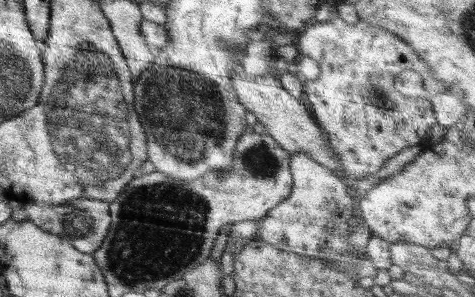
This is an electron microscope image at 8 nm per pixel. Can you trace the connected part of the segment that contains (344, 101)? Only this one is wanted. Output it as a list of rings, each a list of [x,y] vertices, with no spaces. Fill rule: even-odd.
[[[336,18],[332,21],[314,21],[294,38],[298,51],[304,57],[311,57],[318,63],[320,74],[317,79],[305,81],[304,98],[316,123],[325,131],[338,161],[343,167],[343,175],[351,179],[361,179],[371,173],[376,174],[384,163],[406,147],[423,145],[427,141],[428,130],[436,123],[436,116],[428,97],[411,98],[402,95],[395,88],[395,79],[409,69],[420,75],[423,86],[429,94],[450,91],[449,87],[433,77],[429,65],[396,34],[386,32],[359,19],[354,25]]]

